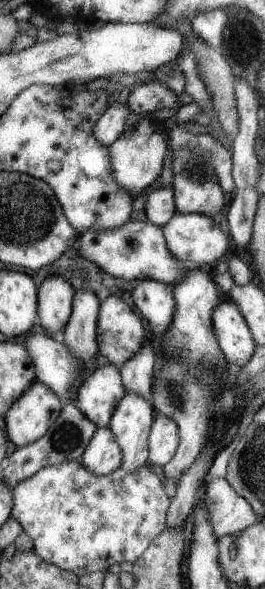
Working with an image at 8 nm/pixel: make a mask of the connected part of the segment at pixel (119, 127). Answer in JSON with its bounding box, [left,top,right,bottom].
[93,102,130,147]

